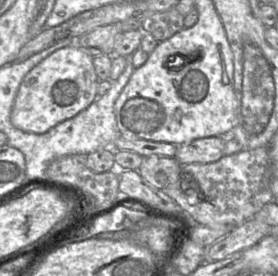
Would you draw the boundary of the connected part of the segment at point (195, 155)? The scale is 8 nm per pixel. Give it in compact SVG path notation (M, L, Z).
M220 136L196 139L189 143L176 145L175 158L181 165L216 162L224 156L225 144L225 140Z

